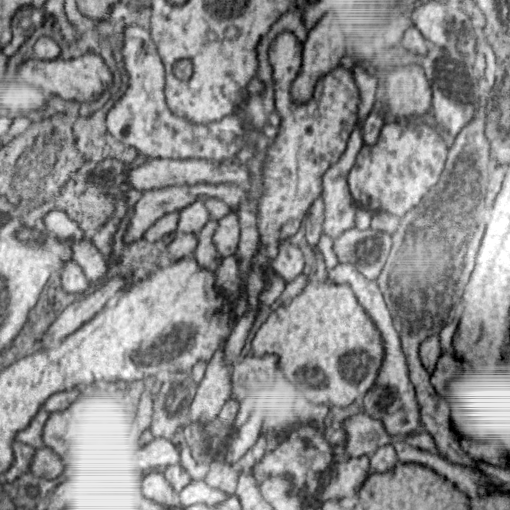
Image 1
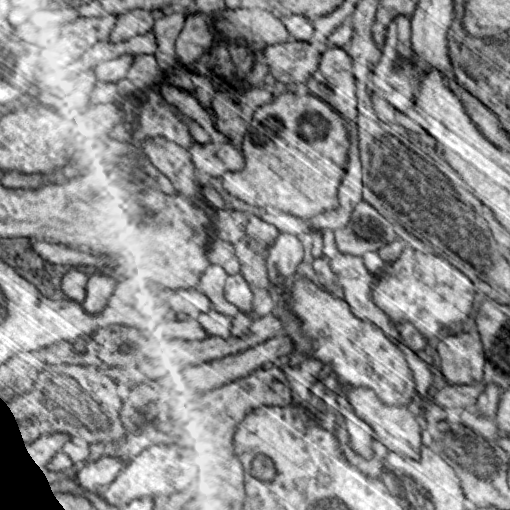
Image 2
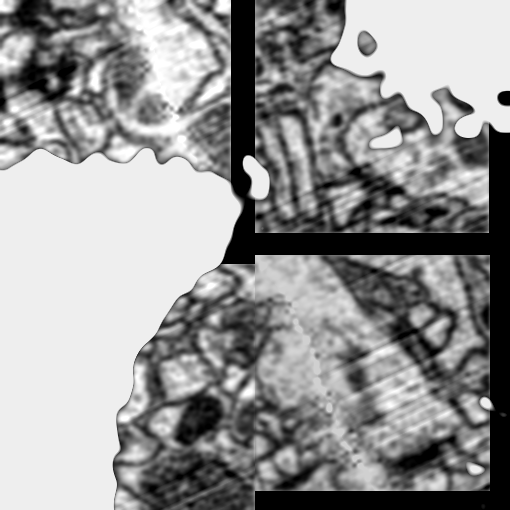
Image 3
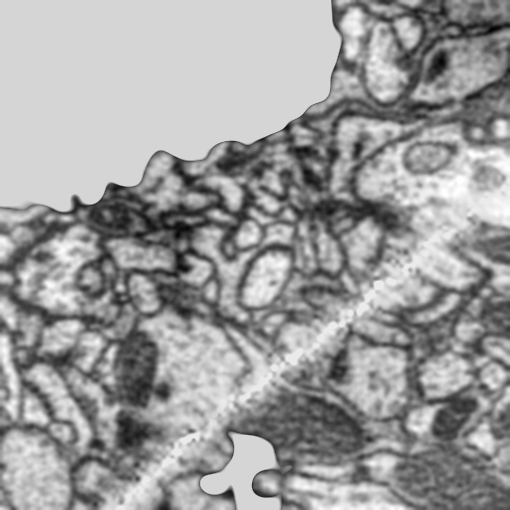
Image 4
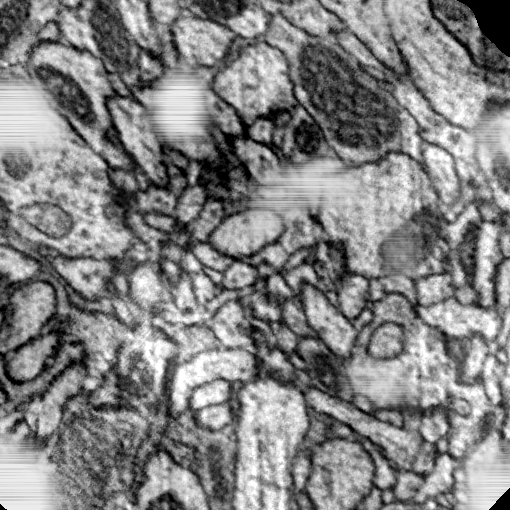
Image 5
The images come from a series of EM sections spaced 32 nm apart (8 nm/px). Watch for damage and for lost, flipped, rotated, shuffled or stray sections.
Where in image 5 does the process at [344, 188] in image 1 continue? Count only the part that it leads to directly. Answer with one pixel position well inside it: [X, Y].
[263, 164]

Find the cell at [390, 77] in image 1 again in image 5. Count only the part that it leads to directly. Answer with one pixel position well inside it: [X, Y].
[210, 42]

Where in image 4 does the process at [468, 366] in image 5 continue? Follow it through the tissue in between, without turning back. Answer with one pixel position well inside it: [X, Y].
[5, 307]

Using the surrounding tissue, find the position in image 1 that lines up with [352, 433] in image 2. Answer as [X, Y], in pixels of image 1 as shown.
[279, 66]

